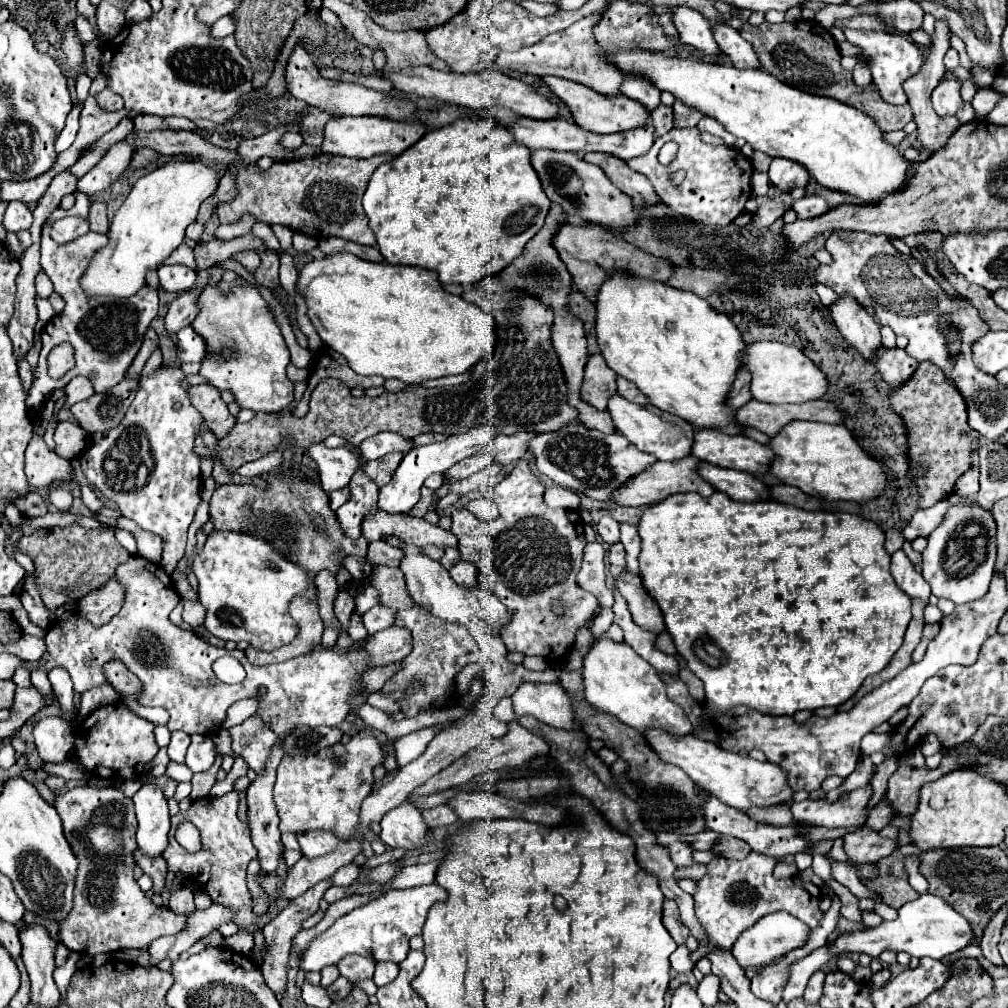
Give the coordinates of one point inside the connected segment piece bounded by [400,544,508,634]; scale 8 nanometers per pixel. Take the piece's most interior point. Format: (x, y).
(429, 584)

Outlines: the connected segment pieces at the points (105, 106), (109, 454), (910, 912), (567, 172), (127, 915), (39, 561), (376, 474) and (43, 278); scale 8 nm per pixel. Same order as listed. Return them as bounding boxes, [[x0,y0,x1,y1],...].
[[96,90,122,110],[80,366,202,574],[782,856,972,1004],[532,150,638,228],[54,786,186,954],[18,524,130,614],[364,452,404,486],[36,272,54,298]]

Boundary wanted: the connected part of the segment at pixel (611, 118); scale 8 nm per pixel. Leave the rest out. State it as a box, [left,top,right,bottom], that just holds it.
[542,76,648,134]

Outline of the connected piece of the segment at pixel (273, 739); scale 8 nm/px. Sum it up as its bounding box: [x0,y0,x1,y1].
[228,716,280,774]

